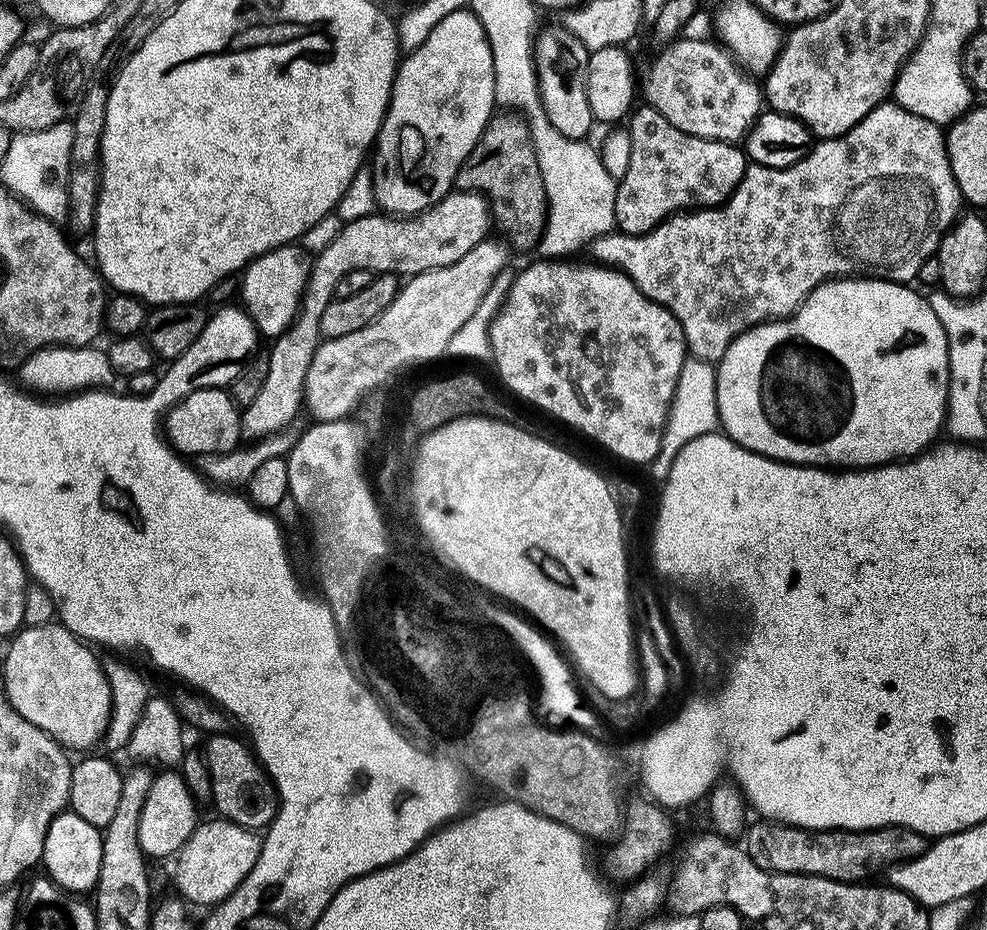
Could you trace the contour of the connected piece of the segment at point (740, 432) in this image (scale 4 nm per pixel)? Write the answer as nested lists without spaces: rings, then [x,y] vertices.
[[[852,278],[829,280],[821,288],[814,290],[802,307],[788,319],[773,320],[771,324],[760,324],[748,332],[743,332],[728,347],[726,354],[718,362],[716,381],[718,382],[720,428],[729,440],[768,460],[778,460],[781,464],[825,470],[867,470],[883,468],[885,464],[895,464],[920,456],[941,439],[948,418],[948,391],[952,371],[948,353],[948,335],[942,322],[938,322],[938,314],[934,314],[931,303],[925,297],[923,300],[918,293],[911,292],[913,290],[911,287],[879,278],[848,279]]]

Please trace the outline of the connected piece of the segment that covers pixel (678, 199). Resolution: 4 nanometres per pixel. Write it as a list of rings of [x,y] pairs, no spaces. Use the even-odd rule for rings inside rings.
[[[647,106],[637,107],[633,111],[630,117],[630,133],[633,153],[630,154],[628,168],[619,177],[617,190],[616,228],[626,236],[644,236],[647,232],[653,232],[669,216],[679,216],[705,208],[718,208],[728,203],[728,199],[736,193],[750,167],[743,147],[682,134],[682,130],[670,126],[670,122],[666,122],[666,118],[658,114],[658,110]]]

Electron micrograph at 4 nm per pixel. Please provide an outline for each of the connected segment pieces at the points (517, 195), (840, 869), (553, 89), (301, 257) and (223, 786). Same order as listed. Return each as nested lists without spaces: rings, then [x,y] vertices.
[[[516,114],[493,115],[478,146],[474,146],[470,158],[460,167],[455,187],[484,197],[491,205],[495,223],[512,232],[513,246],[532,250],[539,244],[548,224],[548,198],[529,125],[519,118]]]
[[[759,822],[747,829],[746,835],[743,837],[742,844],[746,849],[748,856],[754,862],[754,866],[762,866],[762,870],[770,870],[774,874],[794,874],[795,876],[817,876],[818,878],[826,878],[833,880],[839,884],[858,884],[867,881],[867,876],[872,876],[880,867],[885,870],[891,870],[898,864],[907,864],[910,860],[917,860],[918,857],[927,852],[930,847],[929,837],[912,832],[909,828],[876,828],[873,832],[811,832],[808,828],[793,828],[791,824],[781,824],[779,822]]]
[[[563,27],[560,28],[548,28],[534,40],[540,100],[550,122],[563,138],[587,141],[591,137],[592,128],[594,129],[590,100],[586,98],[586,73],[590,53],[578,37]]]
[[[285,246],[275,248],[273,252],[267,252],[262,258],[249,264],[242,276],[242,307],[256,324],[261,337],[276,336],[272,338],[284,338],[292,328],[292,323],[297,322],[300,315],[300,306],[303,302],[304,292],[307,289],[307,282],[311,276],[312,264],[309,253],[300,246]]]
[[[232,734],[213,735],[207,741],[208,748],[203,749],[212,779],[212,804],[220,811],[217,813],[232,824],[253,830],[267,829],[275,820],[278,811],[276,787],[256,759],[251,747],[243,739],[235,740],[233,736]]]

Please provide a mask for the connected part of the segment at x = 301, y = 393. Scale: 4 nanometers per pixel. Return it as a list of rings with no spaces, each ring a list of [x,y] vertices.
[[[276,342],[272,349],[267,353],[268,357],[270,358],[270,374],[266,377],[266,383],[262,385],[262,391],[258,393],[258,398],[254,398],[254,402],[250,402],[250,406],[248,408],[243,409],[241,418],[240,418],[240,431],[242,433],[243,439],[248,442],[257,442],[259,440],[268,439],[271,436],[278,435],[280,432],[287,432],[289,429],[293,427],[291,425],[296,420],[296,415],[299,414],[300,408],[302,412],[302,407],[305,405],[306,402],[306,383],[308,381],[307,374],[310,372],[310,366],[312,361],[315,358],[317,345],[313,344],[284,344],[288,342]]]

